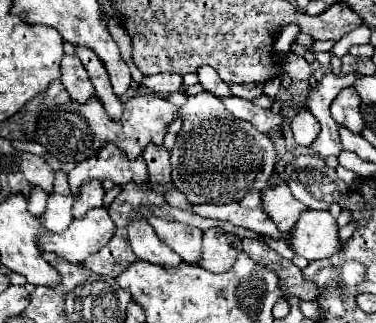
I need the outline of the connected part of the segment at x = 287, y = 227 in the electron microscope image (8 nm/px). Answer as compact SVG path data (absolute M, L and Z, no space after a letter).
M279 183L275 189L265 191L263 195L263 209L273 219L273 223L279 227L279 231L291 231L295 223L301 217L301 211L307 211L307 207L293 199L289 187L285 183Z

